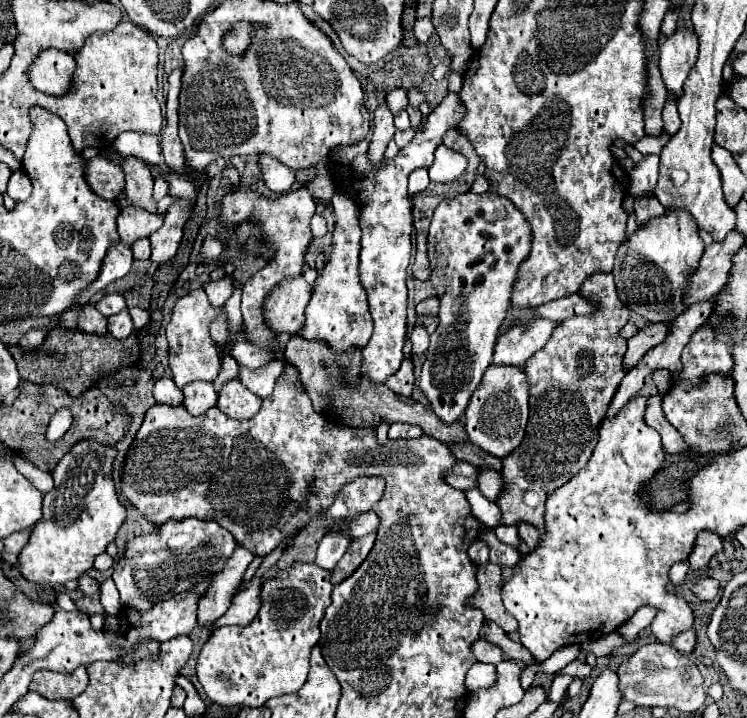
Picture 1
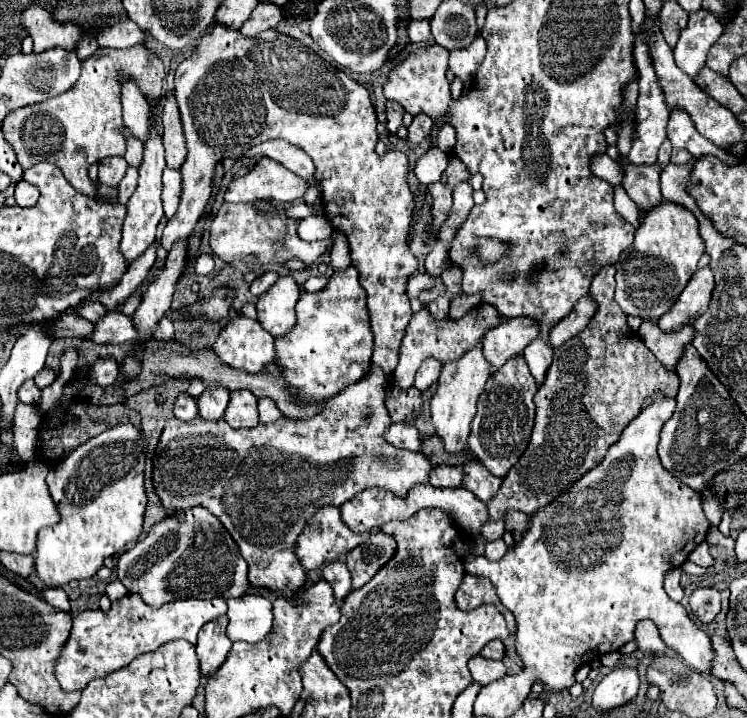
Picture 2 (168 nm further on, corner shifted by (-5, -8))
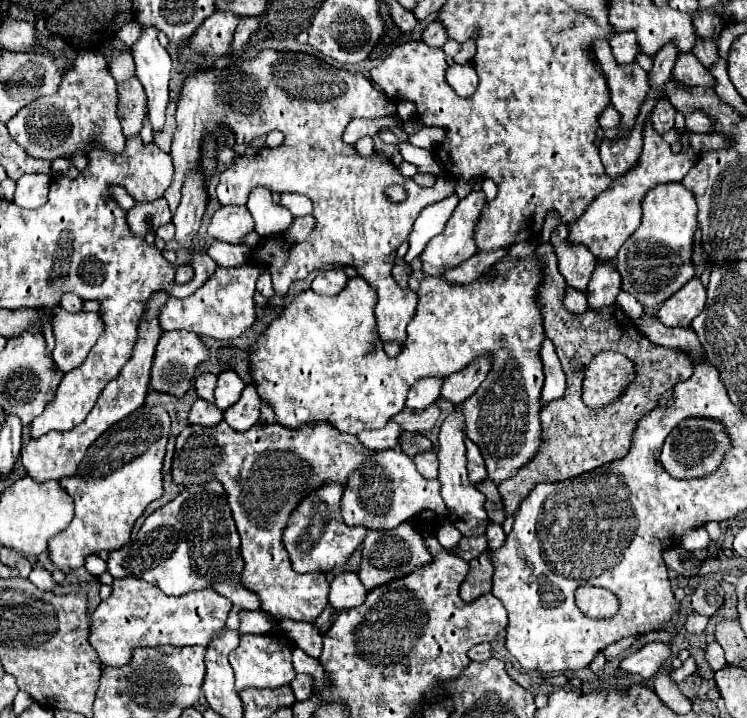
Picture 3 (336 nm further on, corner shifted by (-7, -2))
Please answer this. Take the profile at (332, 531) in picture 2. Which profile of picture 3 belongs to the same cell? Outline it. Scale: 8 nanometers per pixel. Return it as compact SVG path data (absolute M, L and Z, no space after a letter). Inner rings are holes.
M337 483L323 485L321 489L313 491L309 497L301 501L301 505L293 511L287 529L283 531L285 549L291 555L293 569L297 573L311 573L311 571L331 571L345 565L351 553L363 543L367 529L363 527L349 527L341 519L339 513L339 495L343 487Z

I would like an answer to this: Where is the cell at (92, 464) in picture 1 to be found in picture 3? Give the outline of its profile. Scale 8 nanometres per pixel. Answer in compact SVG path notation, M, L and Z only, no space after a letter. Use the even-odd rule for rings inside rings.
M143 405L89 445L75 477L59 479L59 485L73 497L75 517L67 529L49 541L49 559L57 569L79 569L89 555L121 549L129 541L137 517L163 493L161 467L169 425L171 421L163 407Z

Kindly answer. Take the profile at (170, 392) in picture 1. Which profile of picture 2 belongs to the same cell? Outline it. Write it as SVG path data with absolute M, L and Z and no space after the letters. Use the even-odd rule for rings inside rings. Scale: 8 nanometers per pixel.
M181 393L177 403L175 403L175 409L173 409L175 417L181 419L181 421L193 421L199 417L199 411L197 411L197 401L187 395L187 393Z

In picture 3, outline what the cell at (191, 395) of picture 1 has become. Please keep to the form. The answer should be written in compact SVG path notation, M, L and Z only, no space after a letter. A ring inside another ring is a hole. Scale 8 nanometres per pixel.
M223 371L219 377L217 377L217 387L215 387L215 405L225 411L227 407L231 407L239 397L241 397L241 391L243 391L245 383L237 377L235 371Z

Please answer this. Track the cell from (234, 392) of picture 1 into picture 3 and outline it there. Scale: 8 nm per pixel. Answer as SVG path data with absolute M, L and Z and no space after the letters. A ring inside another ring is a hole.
M247 385L235 405L223 411L223 419L237 431L245 431L259 421L261 397L253 385Z

